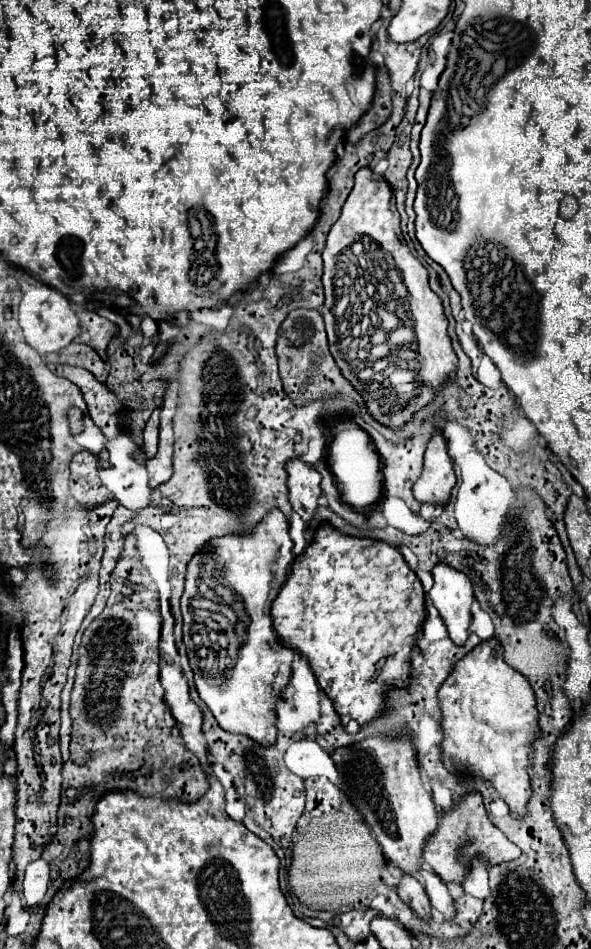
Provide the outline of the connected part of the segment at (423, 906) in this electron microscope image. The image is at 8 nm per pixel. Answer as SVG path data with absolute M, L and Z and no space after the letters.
M403 874L403 880L399 884L399 896L401 900L411 906L411 910L425 922L431 920L431 904L429 904L429 898L427 898L427 892L423 890L421 882L409 874Z

